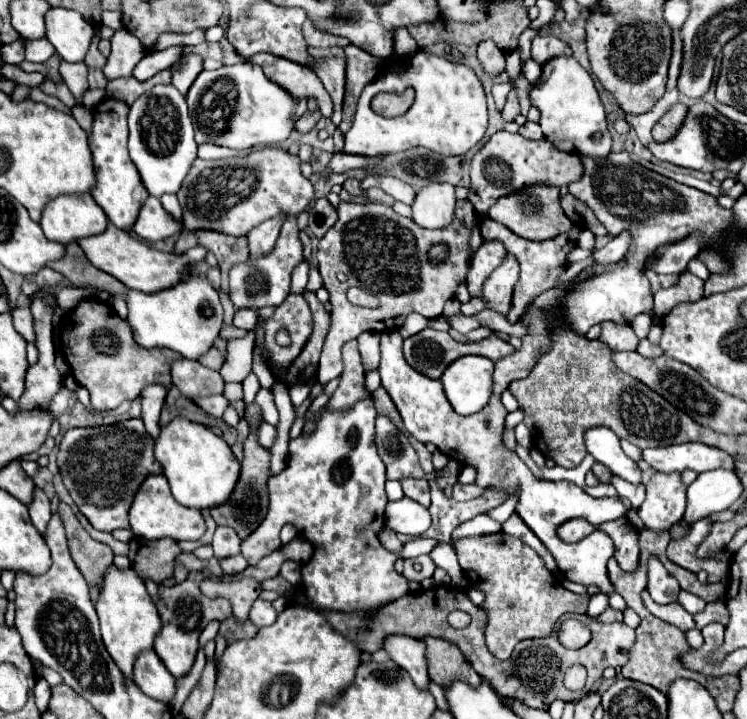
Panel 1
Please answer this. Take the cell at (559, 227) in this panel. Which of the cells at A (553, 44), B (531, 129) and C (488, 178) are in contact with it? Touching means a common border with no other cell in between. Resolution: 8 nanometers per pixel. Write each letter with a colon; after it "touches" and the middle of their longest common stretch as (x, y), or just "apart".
A: apart
B: apart
C: touches (517, 189)

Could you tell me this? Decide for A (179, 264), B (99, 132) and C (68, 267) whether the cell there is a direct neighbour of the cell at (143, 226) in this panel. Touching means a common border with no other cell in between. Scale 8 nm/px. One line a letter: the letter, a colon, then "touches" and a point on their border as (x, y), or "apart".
A: touches (144, 241)
B: touches (138, 212)
C: apart

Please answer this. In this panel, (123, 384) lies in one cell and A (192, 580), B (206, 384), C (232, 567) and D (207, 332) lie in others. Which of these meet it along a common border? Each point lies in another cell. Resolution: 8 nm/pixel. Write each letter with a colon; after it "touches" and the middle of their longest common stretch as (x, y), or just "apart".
A: apart
B: touches (169, 370)
C: apart
D: touches (149, 347)

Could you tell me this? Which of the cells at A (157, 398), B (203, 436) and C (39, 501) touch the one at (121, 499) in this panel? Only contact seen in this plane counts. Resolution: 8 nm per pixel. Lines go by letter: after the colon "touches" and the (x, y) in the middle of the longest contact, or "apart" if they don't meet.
A: touches (146, 428)
B: touches (155, 457)
C: apart

